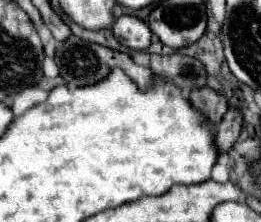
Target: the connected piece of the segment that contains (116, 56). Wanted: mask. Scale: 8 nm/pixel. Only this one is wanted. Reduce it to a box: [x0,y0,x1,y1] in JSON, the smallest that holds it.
[56,35,154,89]

